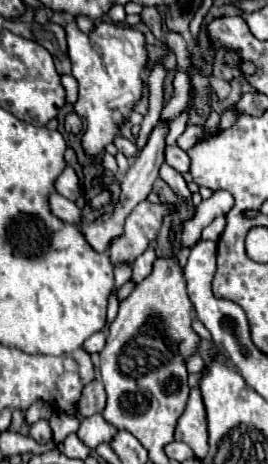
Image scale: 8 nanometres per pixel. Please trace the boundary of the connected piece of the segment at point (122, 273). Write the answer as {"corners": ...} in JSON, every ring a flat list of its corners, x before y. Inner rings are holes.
{"corners":[[122,264,120,268,116,268,116,270,114,270,114,274,116,274,116,282,114,282,112,292,120,290,120,288,130,280,130,276,132,276,132,272,130,272,130,266,128,266,128,264]]}

